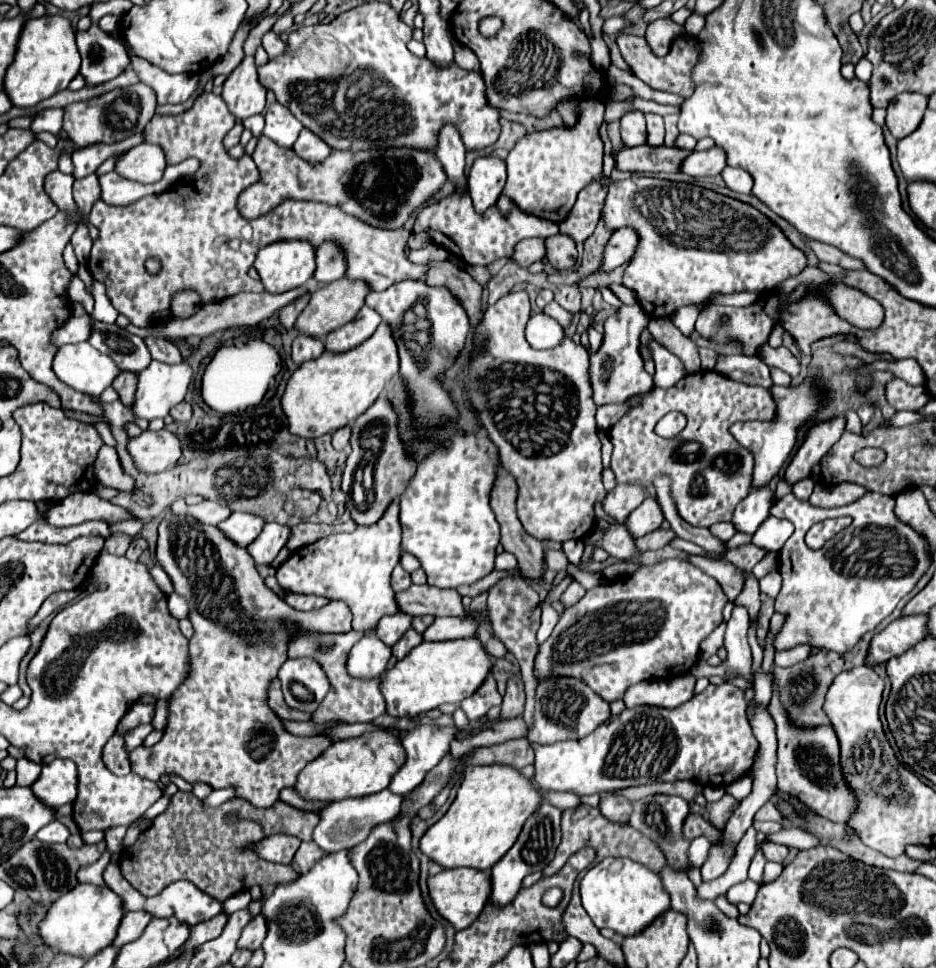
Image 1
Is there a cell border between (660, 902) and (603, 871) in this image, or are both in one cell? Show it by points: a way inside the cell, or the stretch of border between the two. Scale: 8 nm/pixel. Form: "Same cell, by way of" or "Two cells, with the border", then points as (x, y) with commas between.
Same cell, by way of (616, 904), (602, 879)

